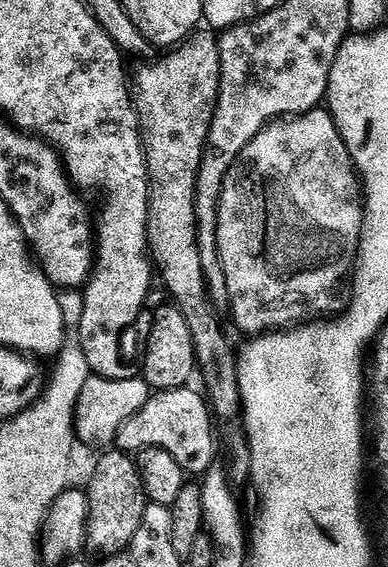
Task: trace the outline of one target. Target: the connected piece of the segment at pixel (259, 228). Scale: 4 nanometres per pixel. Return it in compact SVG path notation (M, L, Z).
M312 110L301 116L280 118L262 128L241 150L241 154L235 157L233 163L226 165L223 176L223 189L219 192L219 217L215 220L215 237L213 243L219 251L219 261L225 274L225 286L227 287L225 299L231 303L231 316L235 324L243 332L248 332L248 337L254 338L276 330L287 330L292 326L302 325L312 318L331 318L342 313L345 308L345 300L339 297L338 288L352 275L359 258L359 243L361 242L361 230L363 229L363 185L361 177L355 171L355 164L351 161L349 150L341 138L341 134L335 125L335 119L330 111Z

